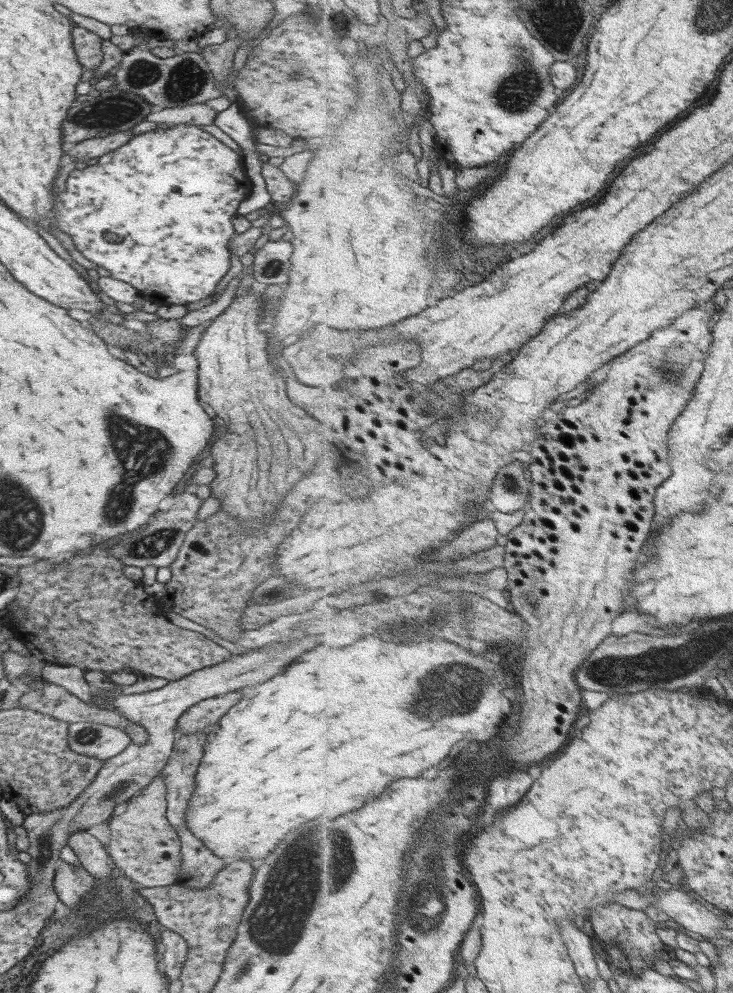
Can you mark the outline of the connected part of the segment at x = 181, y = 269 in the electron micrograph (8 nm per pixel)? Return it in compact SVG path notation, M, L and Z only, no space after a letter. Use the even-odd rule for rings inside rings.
M173 124L175 127L169 129L154 129L153 131L147 131L139 135L131 137L131 140L127 141L127 144L111 150L109 154L103 154L93 166L87 166L83 170L73 170L67 178L67 190L81 190L79 194L81 196L87 196L89 194L103 194L105 192L105 198L107 194L111 194L111 202L105 202L105 208L111 208L113 214L103 214L103 212L89 212L89 214L71 214L71 212L59 212L59 220L57 220L57 226L60 230L63 230L65 234L73 236L73 244L77 246L79 254L83 258L91 261L96 266L100 266L109 273L109 277L114 280L127 283L129 287L133 287L141 299L151 301L157 304L169 305L169 304L183 304L188 305L189 302L197 302L211 296L215 290L215 286L221 282L221 278L225 276L229 270L229 255L228 242L229 238L233 236L235 231L231 227L231 216L237 212L238 204L246 197L246 194L250 189L250 180L244 173L244 167L241 161L241 153L233 151L231 148L225 146L219 140L215 139L209 133L199 129L197 126L191 124ZM77 234L85 234L85 236L95 236L95 238L75 238Z

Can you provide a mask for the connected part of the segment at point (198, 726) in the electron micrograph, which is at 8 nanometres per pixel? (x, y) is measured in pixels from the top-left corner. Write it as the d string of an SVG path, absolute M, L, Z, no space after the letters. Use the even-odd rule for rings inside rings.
M233 691L199 701L197 704L190 706L176 722L175 738L214 726L220 716L225 714L226 710L231 708L242 695L239 691Z

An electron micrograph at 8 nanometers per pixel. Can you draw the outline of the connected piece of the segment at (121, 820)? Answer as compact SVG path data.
M157 775L141 792L131 797L124 807L109 820L109 832L104 850L113 864L123 871L126 878L142 888L158 888L176 883L181 863L180 841L166 820L163 775Z

